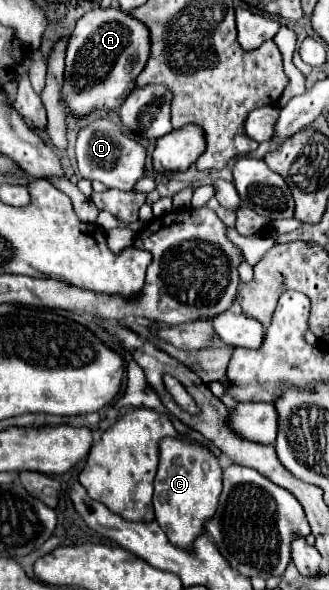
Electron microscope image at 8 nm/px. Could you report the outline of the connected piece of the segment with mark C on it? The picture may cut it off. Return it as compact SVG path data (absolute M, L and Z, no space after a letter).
M184 437L184 439L162 439L160 443L160 467L154 479L154 511L156 521L168 535L168 541L184 551L194 549L196 537L204 533L204 525L218 507L222 491L222 469L218 459L208 447Z

